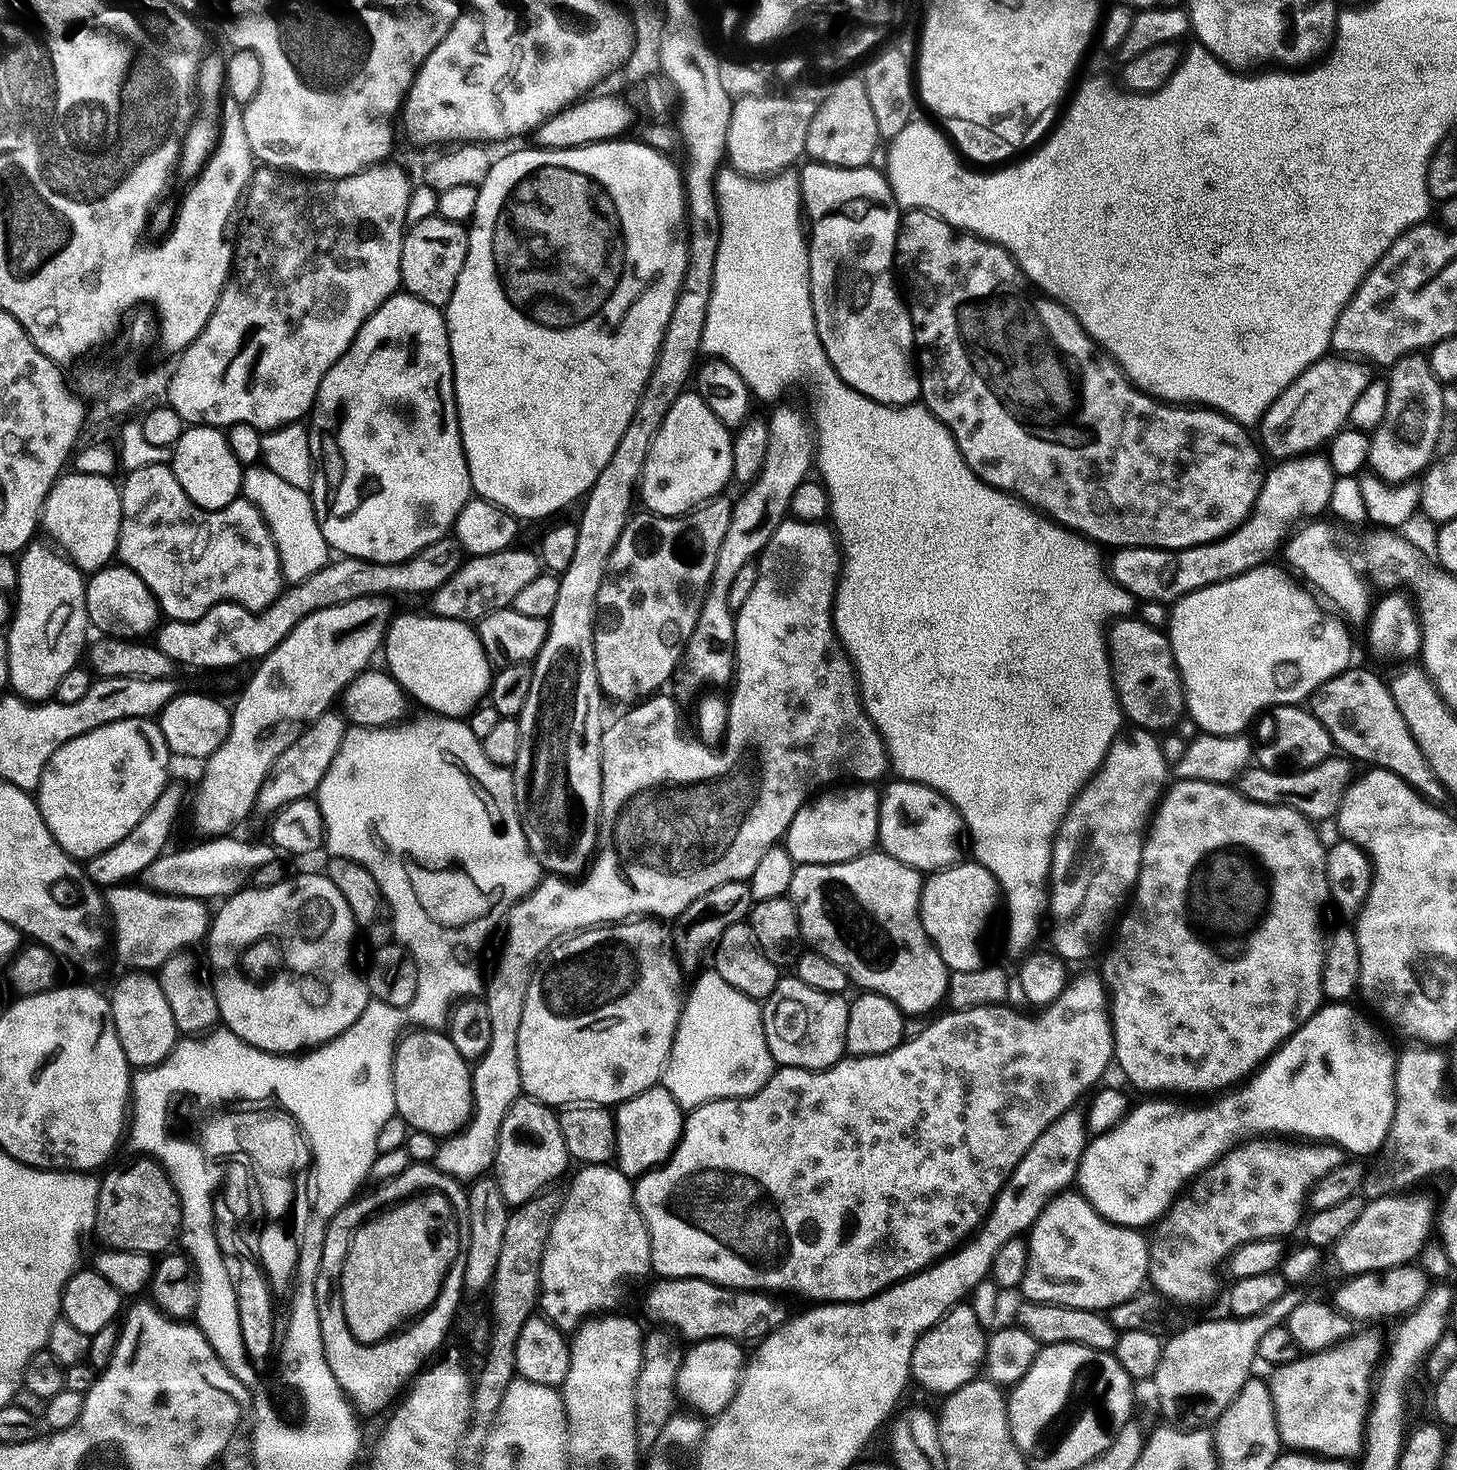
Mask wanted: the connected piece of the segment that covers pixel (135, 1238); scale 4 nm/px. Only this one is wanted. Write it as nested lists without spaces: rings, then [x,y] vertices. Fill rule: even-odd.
[[[132,1158],[129,1164],[107,1169],[108,1177],[98,1184],[96,1197],[95,1239],[101,1240],[105,1249],[114,1252],[137,1252],[146,1258],[156,1258],[167,1253],[177,1243],[184,1226],[184,1215],[178,1198],[178,1190],[172,1185],[172,1178],[159,1160]]]

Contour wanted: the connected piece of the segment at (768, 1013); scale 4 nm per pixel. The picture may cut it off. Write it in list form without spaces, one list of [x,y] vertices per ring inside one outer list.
[[[795,978],[781,979],[779,986],[774,990],[774,994],[770,994],[768,1000],[763,1001],[762,1008],[764,1008],[764,1040],[768,1043],[768,1052],[777,1060],[777,1065],[780,1068],[801,1068],[802,1070],[810,1070],[811,1072],[827,1072],[828,1069],[839,1064],[841,1060],[845,1059],[848,1043],[846,1042],[846,1026],[850,1022],[850,1004],[844,996],[831,996],[830,994],[822,994],[822,990],[813,990],[812,987],[806,986],[806,982]]]

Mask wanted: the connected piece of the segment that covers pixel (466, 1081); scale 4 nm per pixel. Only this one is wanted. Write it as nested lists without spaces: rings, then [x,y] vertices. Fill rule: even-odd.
[[[412,1030],[400,1036],[392,1073],[396,1116],[404,1119],[412,1132],[447,1138],[456,1135],[471,1119],[473,1069],[458,1054],[451,1035],[440,1030]]]

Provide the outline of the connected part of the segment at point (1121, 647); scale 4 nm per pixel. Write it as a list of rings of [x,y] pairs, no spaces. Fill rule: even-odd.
[[[1121,618],[1108,629],[1108,656],[1112,660],[1112,677],[1116,683],[1116,697],[1120,699],[1120,709],[1124,711],[1129,725],[1145,728],[1153,734],[1164,734],[1180,719],[1186,716],[1184,683],[1174,658],[1172,644],[1163,631],[1151,628],[1144,620]]]

